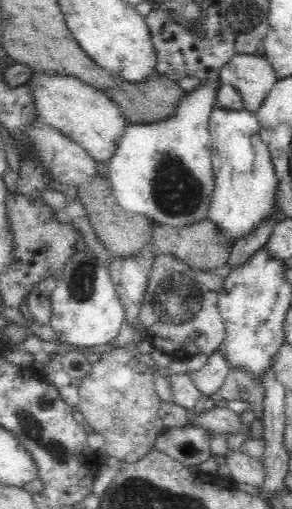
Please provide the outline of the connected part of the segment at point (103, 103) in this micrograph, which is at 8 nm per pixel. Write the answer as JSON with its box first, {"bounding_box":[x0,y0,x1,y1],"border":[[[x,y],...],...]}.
{"bounding_box":[27,72,128,165],"border":[[[32,72],[27,86],[32,88],[38,117],[48,126],[79,144],[91,159],[107,165],[115,155],[119,139],[128,126],[119,106],[101,90],[97,90],[74,76],[57,76]]]}

